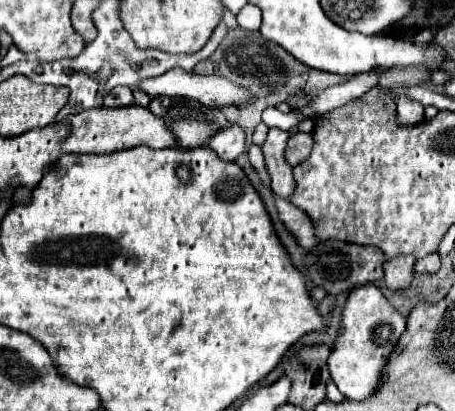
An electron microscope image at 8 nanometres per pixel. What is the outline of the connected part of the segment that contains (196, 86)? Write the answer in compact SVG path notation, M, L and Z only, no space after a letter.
M171 69L161 77L147 79L139 85L147 95L167 95L167 97L187 97L195 99L207 107L225 107L225 105L243 105L251 103L255 97L249 89L231 83L225 77L201 77L187 73L183 69Z

